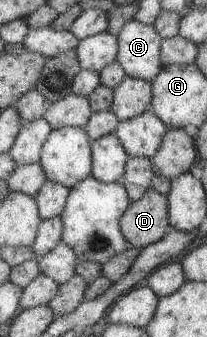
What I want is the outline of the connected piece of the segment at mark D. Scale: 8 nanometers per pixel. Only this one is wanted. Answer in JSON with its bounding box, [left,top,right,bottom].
[118,189,166,249]

